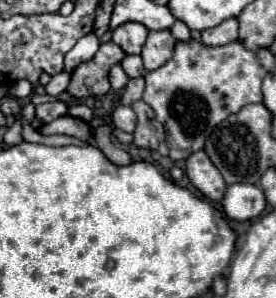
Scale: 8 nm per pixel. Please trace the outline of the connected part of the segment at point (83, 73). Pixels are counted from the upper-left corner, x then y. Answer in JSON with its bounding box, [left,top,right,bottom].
[67,41,125,99]

